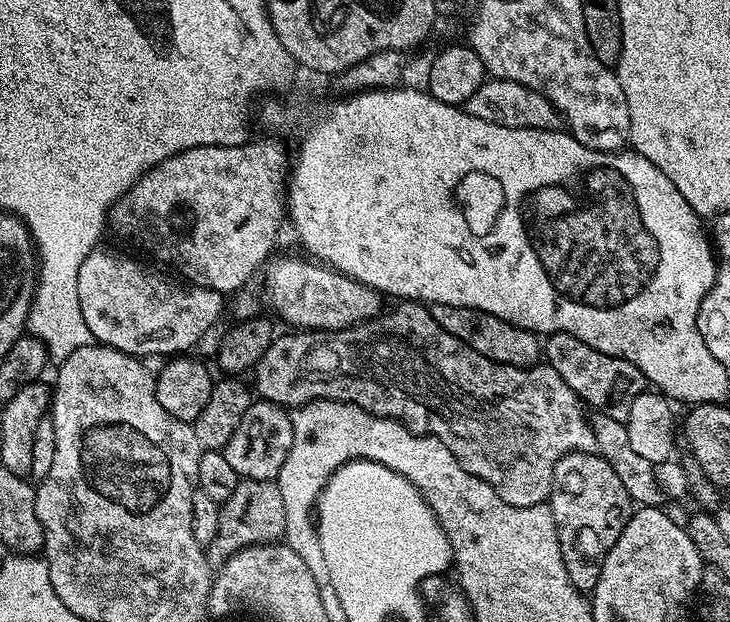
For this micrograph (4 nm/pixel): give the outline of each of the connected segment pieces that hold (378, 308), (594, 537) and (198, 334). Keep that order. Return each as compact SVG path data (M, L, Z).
M278 256L269 259L262 272L262 275L264 274L264 300L286 323L293 324L291 326L293 329L337 332L340 328L352 328L364 320L372 320L373 317L380 315L382 311L381 293L376 292L370 286L349 276L343 276L340 272L335 272L333 268L313 262L308 258L298 260L294 256Z
M590 451L568 452L557 461L552 468L552 488L548 491L546 503L554 514L560 553L568 568L568 577L579 592L591 593L592 587L598 582L598 561L612 549L614 542L622 534L628 517L634 511L634 502L630 494L626 494L626 486L622 486L618 474L614 474L614 466L610 466L610 462L603 460L595 451Z
M92 251L82 262L82 266L78 266L78 306L82 306L82 318L86 318L86 326L95 343L116 348L127 356L168 358L173 354L184 354L192 350L215 326L220 311L223 308L225 311L226 300L221 293L197 284L181 282L179 279L167 280L162 273L151 272L146 265L139 264L128 256L115 256L112 252L100 251Z

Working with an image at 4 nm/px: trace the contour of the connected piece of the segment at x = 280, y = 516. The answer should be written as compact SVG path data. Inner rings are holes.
M241 479L234 486L230 498L220 505L217 530L206 546L209 565L219 566L228 557L251 544L270 544L279 541L286 526L286 512L282 506L282 490L275 480Z

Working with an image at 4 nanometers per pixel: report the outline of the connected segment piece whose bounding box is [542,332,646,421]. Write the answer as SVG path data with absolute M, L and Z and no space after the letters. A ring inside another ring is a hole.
M547 333L542 344L542 356L551 368L558 370L558 378L562 378L562 382L566 382L566 386L570 386L570 390L574 390L576 397L589 409L592 407L596 412L604 412L615 420L626 420L634 398L646 388L644 375L638 366L617 356L602 354L594 350L594 346L578 342L574 334Z

